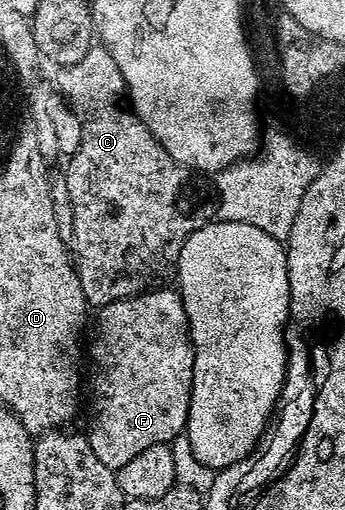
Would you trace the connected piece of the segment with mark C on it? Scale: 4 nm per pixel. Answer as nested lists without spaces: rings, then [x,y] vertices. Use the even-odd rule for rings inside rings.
[[[93,45],[86,53],[86,57],[82,57],[82,61],[78,61],[69,67],[61,67],[55,73],[57,74],[57,89],[65,95],[61,96],[78,117],[78,125],[82,125],[80,147],[67,160],[68,167],[66,166],[64,171],[66,189],[70,189],[70,205],[74,213],[74,233],[70,240],[70,247],[74,252],[76,272],[80,278],[82,293],[86,297],[88,306],[92,309],[99,309],[108,303],[113,303],[119,299],[128,299],[132,295],[139,295],[149,290],[155,284],[152,283],[155,279],[171,280],[176,274],[176,266],[178,265],[178,257],[182,253],[182,245],[186,245],[186,241],[192,236],[192,232],[196,230],[198,224],[190,219],[188,212],[182,206],[182,196],[186,182],[185,168],[181,167],[178,161],[174,161],[174,157],[170,157],[170,153],[166,153],[166,149],[162,149],[162,145],[152,136],[150,129],[146,129],[146,125],[126,102],[124,78],[122,73],[118,73],[118,65],[115,64],[114,57],[110,57],[108,50],[103,45]]]

